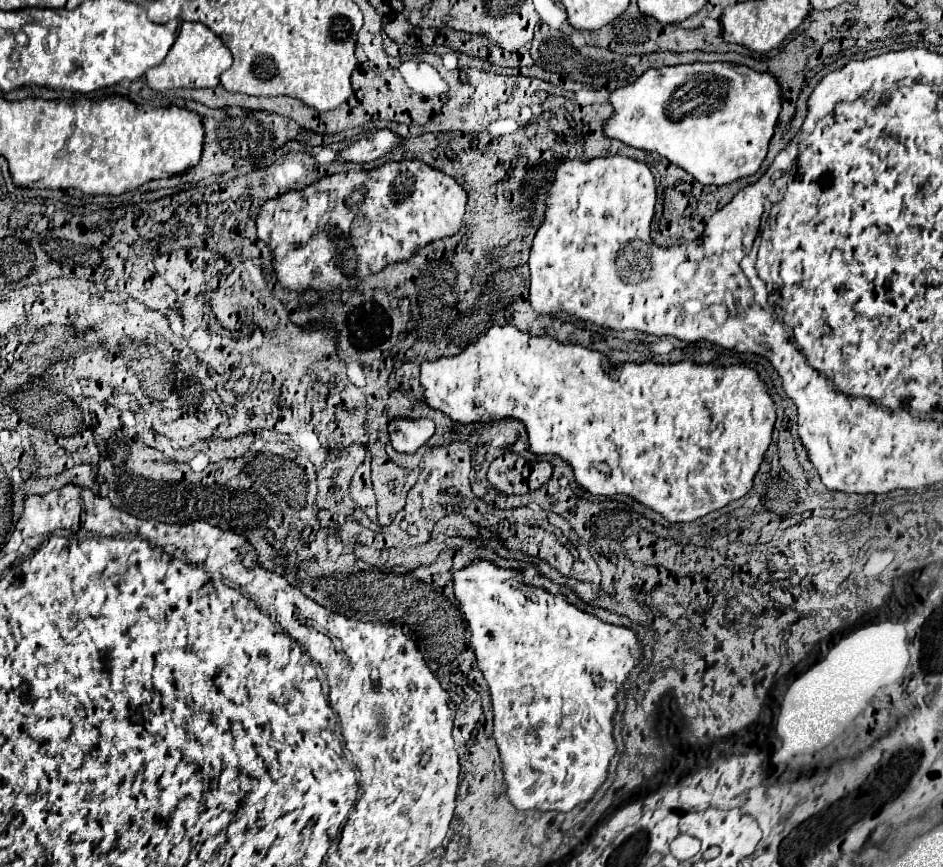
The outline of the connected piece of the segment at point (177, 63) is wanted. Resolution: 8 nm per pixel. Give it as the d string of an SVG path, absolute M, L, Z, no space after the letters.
M184 22L166 60L158 68L146 72L146 84L154 92L166 92L172 88L216 88L222 72L230 66L230 50L222 44L222 40L218 40L218 36L214 36L214 32L210 32L210 28L198 22Z

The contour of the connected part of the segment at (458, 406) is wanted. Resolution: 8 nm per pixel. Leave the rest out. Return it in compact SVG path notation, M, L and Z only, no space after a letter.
M510 324L504 326L492 326L476 344L470 344L464 348L462 354L454 358L438 358L436 362L424 362L420 382L424 386L424 398L426 404L442 410L446 416L450 416L454 422L470 424L470 422L484 422L486 420L500 420L500 418L518 418L524 422L530 438L530 452L542 456L542 454L558 454L564 458L576 476L576 482L588 490L594 496L612 496L612 494L628 494L642 502L644 506L660 512L668 522L692 522L700 516L706 516L712 510L720 510L732 500L742 498L752 488L752 478L758 472L758 466L764 458L764 452L772 438L774 428L774 402L766 392L764 382L758 378L758 374L752 368L746 366L698 366L692 362L678 362L678 364L622 364L618 368L610 368L602 354L588 350L584 346L572 346L572 344L560 344L548 336L528 336L526 332L516 330Z

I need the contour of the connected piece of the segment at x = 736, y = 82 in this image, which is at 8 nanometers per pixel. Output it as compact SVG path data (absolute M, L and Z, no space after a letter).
M692 62L680 66L652 68L636 82L618 88L610 94L614 108L612 118L606 120L604 132L632 148L656 152L692 174L704 186L724 186L734 180L752 176L766 158L768 142L782 106L782 88L768 72L756 72L748 66L730 62Z

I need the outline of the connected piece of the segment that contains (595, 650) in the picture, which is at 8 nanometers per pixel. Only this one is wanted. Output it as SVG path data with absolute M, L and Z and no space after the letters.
M476 558L468 566L460 568L452 576L454 582L454 598L458 602L460 612L466 616L468 628L470 628L470 648L476 654L478 668L482 670L490 696L492 696L492 708L494 708L494 740L500 752L502 760L502 772L504 772L504 782L506 782L506 798L514 804L518 810L556 810L556 812L570 812L574 806L580 802L588 802L594 798L598 788L606 782L608 778L608 766L610 760L616 756L616 740L614 740L614 716L616 716L616 694L622 692L624 684L630 678L630 672L640 664L644 658L642 642L638 640L638 634L632 628L626 626L616 626L600 620L594 614L582 612L576 608L576 604L570 604L564 594L550 594L544 588L534 588L524 582L522 570L506 570L498 568L496 564Z

